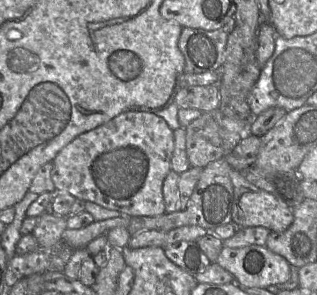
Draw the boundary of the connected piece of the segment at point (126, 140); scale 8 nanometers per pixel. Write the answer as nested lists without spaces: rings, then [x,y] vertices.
[[[128,111],[88,131],[66,145],[52,161],[51,178],[56,193],[68,193],[83,201],[116,210],[125,217],[160,216],[165,212],[163,182],[171,171],[174,132],[167,122],[154,113]]]

